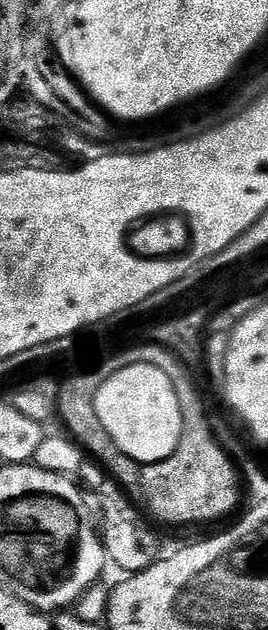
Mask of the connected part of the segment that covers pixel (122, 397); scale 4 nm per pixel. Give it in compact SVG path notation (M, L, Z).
M132 363L105 380L94 396L94 416L105 434L120 444L120 452L142 466L168 460L180 444L183 418L172 380L152 363Z

